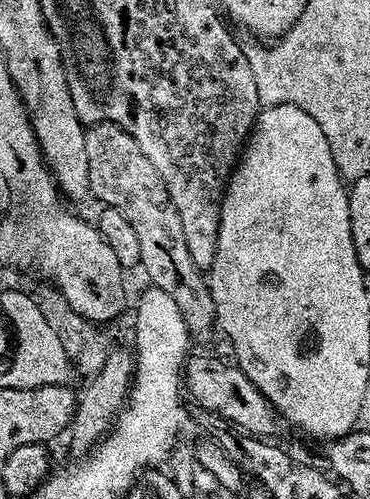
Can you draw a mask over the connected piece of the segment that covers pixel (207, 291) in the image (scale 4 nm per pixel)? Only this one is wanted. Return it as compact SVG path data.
M97 123L87 127L87 136L85 137L85 150L89 152L89 181L91 182L91 195L99 198L103 202L104 208L112 207L121 213L125 213L125 218L129 220L129 225L133 225L133 229L137 232L137 237L141 244L141 267L147 270L147 275L151 278L149 281L151 287L161 289L165 293L169 293L169 297L173 297L173 301L177 301L177 309L181 309L181 317L185 317L185 325L192 336L207 335L212 330L216 330L215 306L213 305L213 297L208 280L205 278L204 272L193 261L193 257L189 257L189 244L185 242L185 225L181 225L181 213L177 213L177 205L173 205L173 201L169 197L169 189L165 189L165 181L161 181L161 173L157 173L157 169L153 169L153 161L149 161L149 157L145 157L145 153L141 153L141 145L137 145L137 141L133 141L133 137L129 137L129 133L125 133L125 129L121 129L112 123Z

